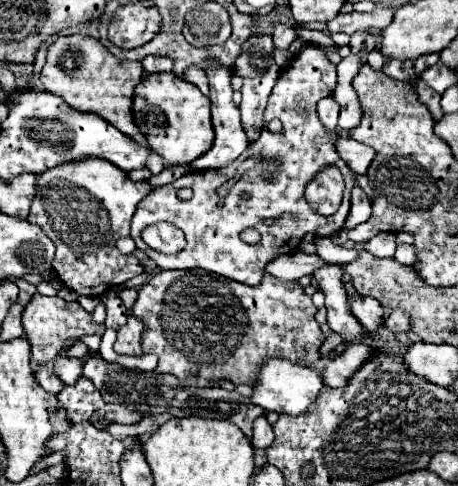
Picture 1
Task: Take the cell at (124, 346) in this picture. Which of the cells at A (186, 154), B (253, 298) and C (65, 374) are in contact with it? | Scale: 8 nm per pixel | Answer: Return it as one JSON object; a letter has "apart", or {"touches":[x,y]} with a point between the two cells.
{"A":"apart","B":{"touches":[142,330]},"C":"apart"}

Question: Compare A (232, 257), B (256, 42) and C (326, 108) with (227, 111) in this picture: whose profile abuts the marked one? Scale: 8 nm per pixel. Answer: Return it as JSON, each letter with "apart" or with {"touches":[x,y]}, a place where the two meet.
{"A":{"touches":[214,168]},"B":{"touches":[242,126]},"C":"apart"}

